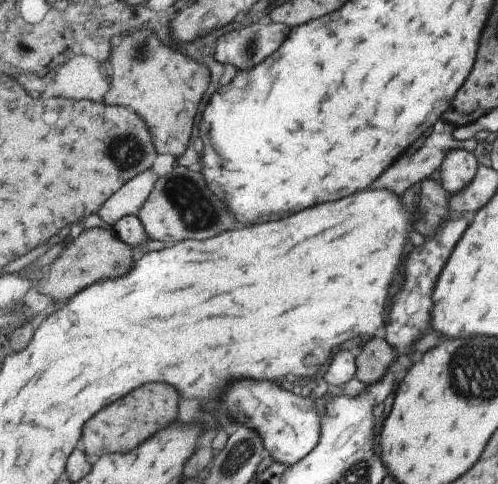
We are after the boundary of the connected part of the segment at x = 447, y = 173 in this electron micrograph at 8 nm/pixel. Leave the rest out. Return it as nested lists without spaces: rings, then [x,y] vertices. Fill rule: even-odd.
[[[452,148],[448,150],[440,168],[440,183],[447,190],[450,196],[462,192],[471,180],[476,176],[478,163],[473,152]]]

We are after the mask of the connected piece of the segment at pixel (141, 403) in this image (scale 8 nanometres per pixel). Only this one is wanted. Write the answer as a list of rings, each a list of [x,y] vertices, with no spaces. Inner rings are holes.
[[[154,384],[154,386],[144,386],[142,390],[136,390],[130,394],[130,398],[122,398],[122,402],[116,402],[114,406],[108,406],[102,410],[102,414],[94,416],[84,434],[86,450],[90,456],[104,456],[112,452],[132,452],[164,428],[172,426],[180,416],[180,394],[174,386],[166,384]]]

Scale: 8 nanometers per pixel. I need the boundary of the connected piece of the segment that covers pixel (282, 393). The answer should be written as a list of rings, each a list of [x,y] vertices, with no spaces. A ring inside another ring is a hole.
[[[242,382],[238,390],[230,390],[226,396],[226,406],[238,416],[240,422],[244,422],[244,426],[262,434],[265,447],[275,460],[296,466],[313,452],[321,440],[322,416],[316,410],[313,398],[304,398],[283,387],[272,382]]]

